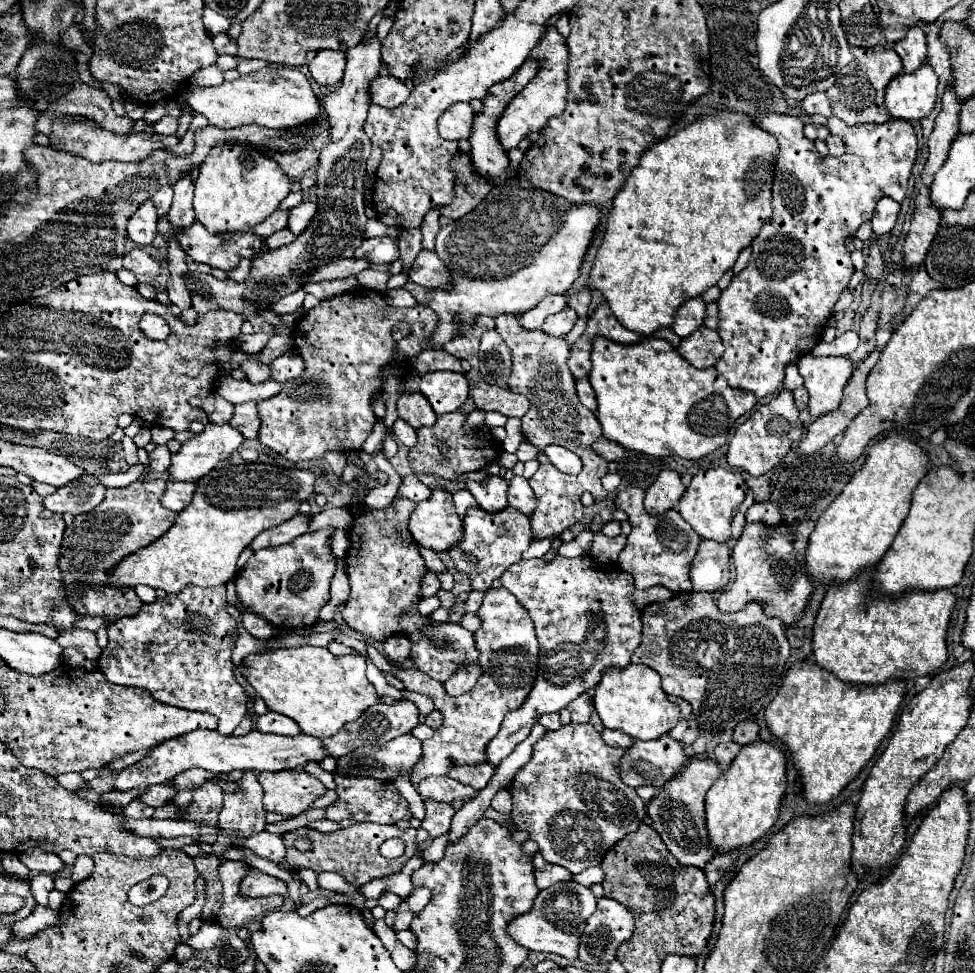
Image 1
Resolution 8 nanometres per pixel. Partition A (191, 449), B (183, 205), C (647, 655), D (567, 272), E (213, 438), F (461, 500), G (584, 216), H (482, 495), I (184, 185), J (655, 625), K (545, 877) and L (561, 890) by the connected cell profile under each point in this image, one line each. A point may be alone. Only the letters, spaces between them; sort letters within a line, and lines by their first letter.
A E
B I
C J
D G
F
H
K
L

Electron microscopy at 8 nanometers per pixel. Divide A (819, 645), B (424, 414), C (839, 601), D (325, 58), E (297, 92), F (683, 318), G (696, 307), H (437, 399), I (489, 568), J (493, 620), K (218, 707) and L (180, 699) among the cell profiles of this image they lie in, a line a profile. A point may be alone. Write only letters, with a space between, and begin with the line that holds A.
A C
B
D
E
F G
H
I
J
K L

